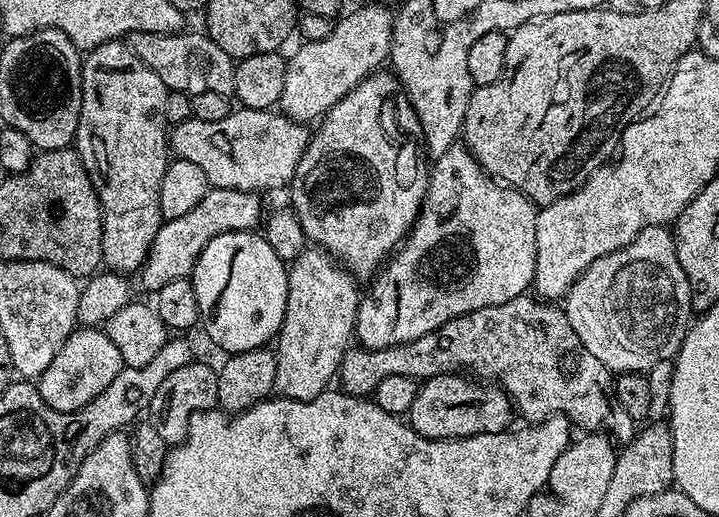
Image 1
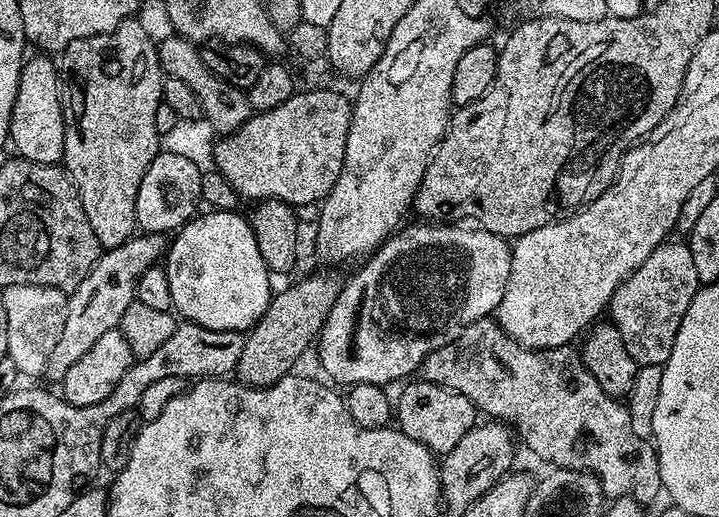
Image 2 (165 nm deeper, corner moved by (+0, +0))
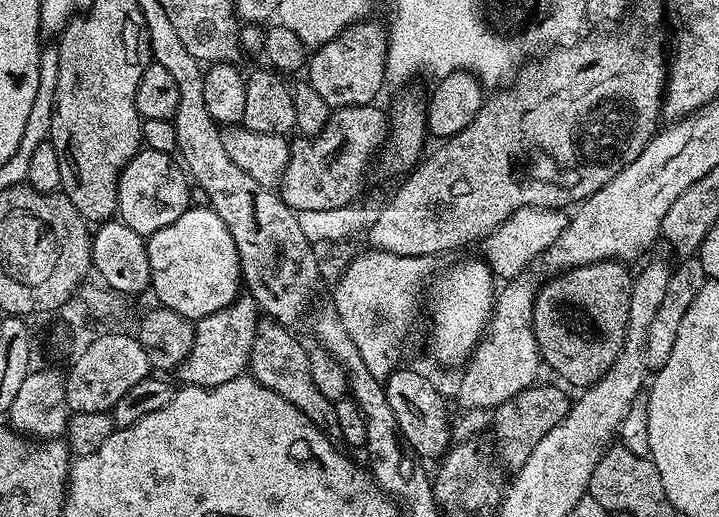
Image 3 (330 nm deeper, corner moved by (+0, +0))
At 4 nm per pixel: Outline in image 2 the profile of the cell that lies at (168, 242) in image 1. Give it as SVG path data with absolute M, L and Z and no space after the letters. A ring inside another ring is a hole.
M149 232L147 234L133 235L122 246L101 251L98 262L86 278L77 286L68 298L66 310L66 327L54 345L50 354L50 362L46 362L44 376L47 379L63 381L66 370L102 338L110 330L119 328L122 314L126 314L126 306L130 306L136 298L136 283L147 268L157 267L166 252L166 240L161 233Z

